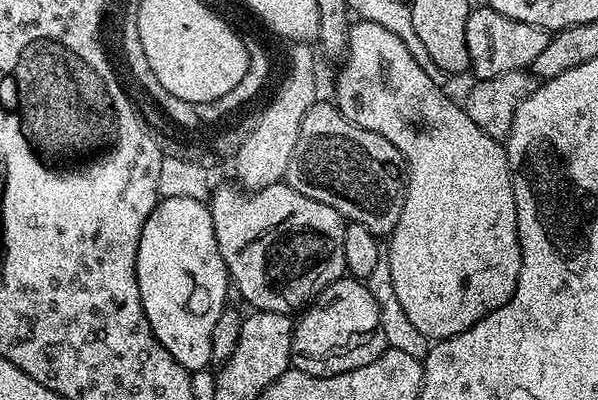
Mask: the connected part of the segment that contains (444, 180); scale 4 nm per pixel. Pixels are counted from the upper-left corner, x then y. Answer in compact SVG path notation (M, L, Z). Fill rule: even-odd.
M356 21L349 26L347 52L340 64L342 64L340 73L338 69L338 74L335 76L335 106L339 107L342 114L354 125L358 125L362 129L370 129L374 133L386 137L386 141L390 141L390 145L394 145L394 149L398 149L402 153L406 164L406 190L402 205L402 217L398 217L398 225L392 230L386 243L395 296L398 297L403 312L410 317L411 324L429 341L439 341L461 335L466 329L470 329L475 323L482 321L482 317L486 317L494 309L506 305L508 298L512 296L518 285L520 238L518 237L518 217L514 205L512 170L508 164L508 152L505 144L499 139L482 133L482 129L478 129L476 120L471 119L467 110L461 104L459 107L447 95L449 92L445 88L434 85L430 77L426 75L425 69L418 65L418 61L414 61L410 49L406 49L406 45L402 45L402 41L398 37L394 37L394 33L390 33L390 29L386 29L378 21Z

